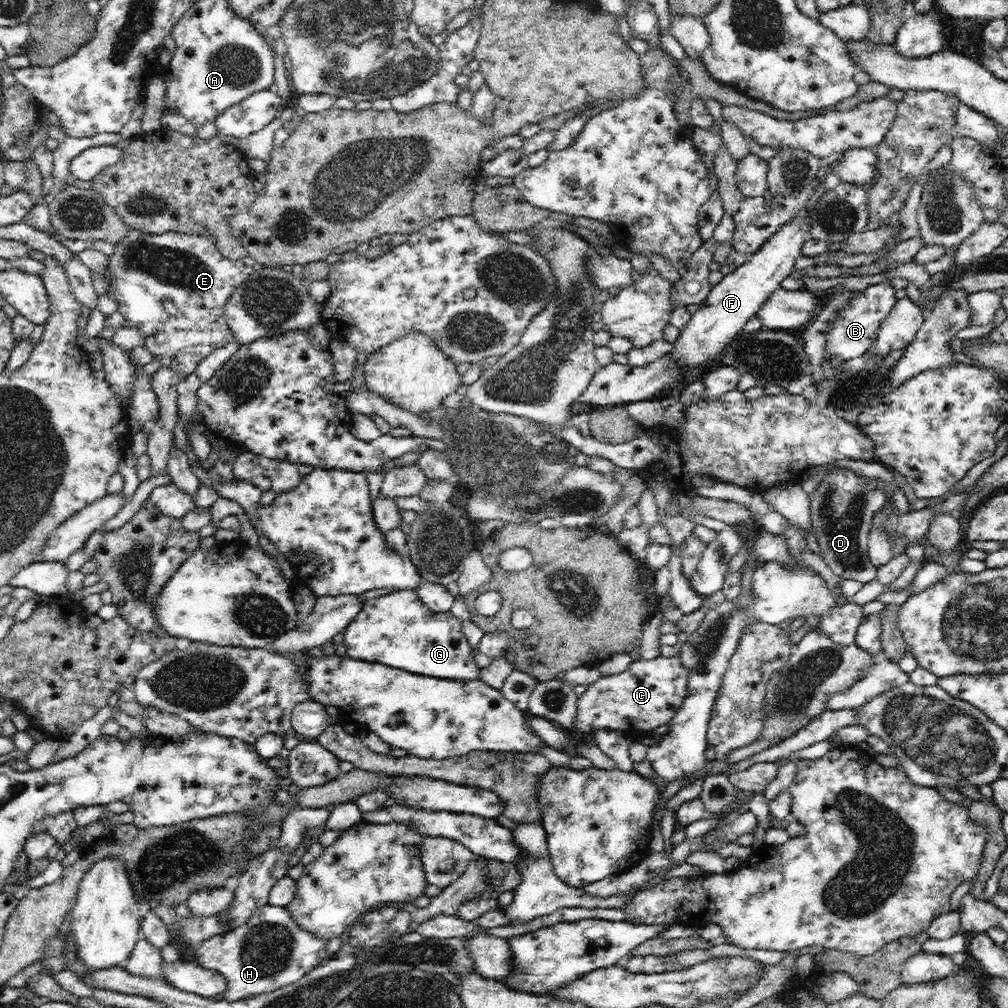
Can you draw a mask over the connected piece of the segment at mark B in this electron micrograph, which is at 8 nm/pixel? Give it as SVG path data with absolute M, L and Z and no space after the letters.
M887 282L870 285L865 290L852 291L848 296L848 302L838 307L830 319L824 349L830 354L841 356L844 360L856 358L874 350L878 342L878 332L884 320L897 307L898 302L896 289Z

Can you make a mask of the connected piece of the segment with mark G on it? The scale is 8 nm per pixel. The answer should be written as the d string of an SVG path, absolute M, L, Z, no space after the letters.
M415 589L396 590L366 600L364 610L342 633L345 654L354 660L387 664L439 679L476 678L479 668L462 632L462 622L451 610L436 612L430 609L418 598Z

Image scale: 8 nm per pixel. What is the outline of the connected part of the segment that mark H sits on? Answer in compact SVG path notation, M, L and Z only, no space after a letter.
M266 904L257 908L252 918L244 926L236 927L226 934L214 936L195 948L194 958L197 963L210 971L217 971L224 977L226 988L222 994L227 1002L237 1002L246 998L275 992L288 987L298 980L320 969L333 955L328 951L330 939L303 929L294 919L290 909L282 905Z

